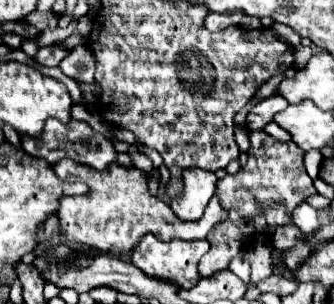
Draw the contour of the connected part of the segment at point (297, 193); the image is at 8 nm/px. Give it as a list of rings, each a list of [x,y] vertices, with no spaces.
[[[264,130],[250,132],[248,164],[242,166],[234,176],[226,174],[216,184],[216,196],[220,204],[228,210],[228,218],[218,222],[208,232],[210,250],[200,260],[200,276],[210,276],[218,270],[226,270],[228,262],[244,248],[244,238],[256,234],[272,234],[276,226],[290,224],[292,212],[304,198],[316,194],[313,180],[304,167],[304,150],[294,146],[294,142],[278,142]]]

